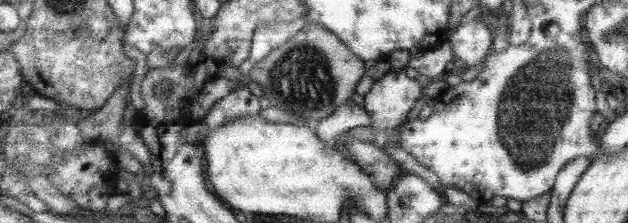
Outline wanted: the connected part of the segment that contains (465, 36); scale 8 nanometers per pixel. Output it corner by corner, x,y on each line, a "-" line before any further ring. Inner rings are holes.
477,19
457,26
449,35
454,56
468,68
475,68
486,62
486,58
493,52
493,38
493,27

